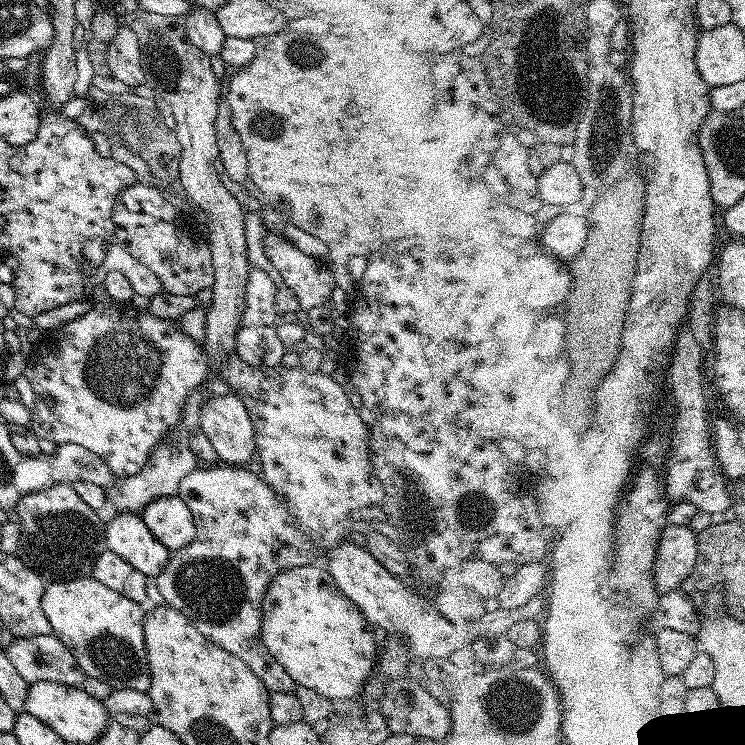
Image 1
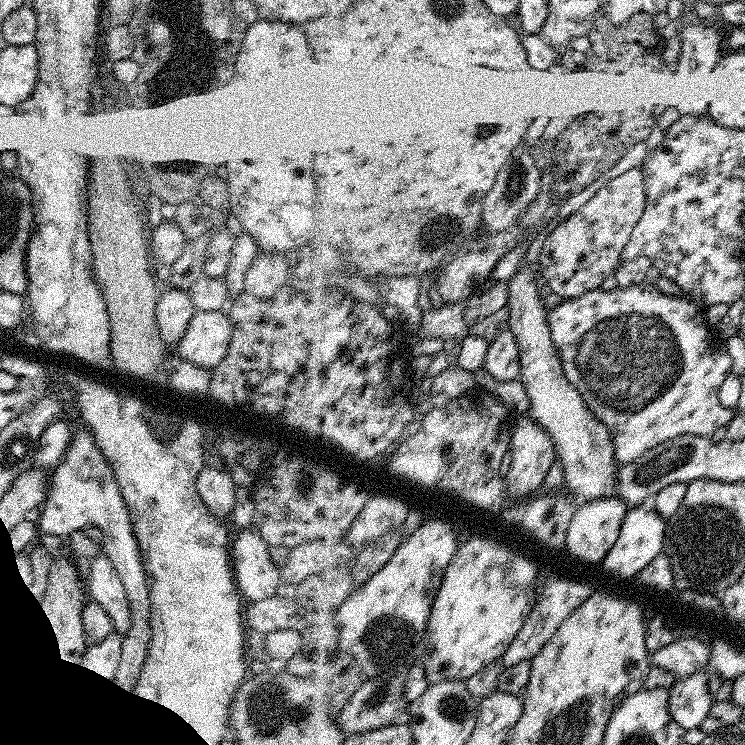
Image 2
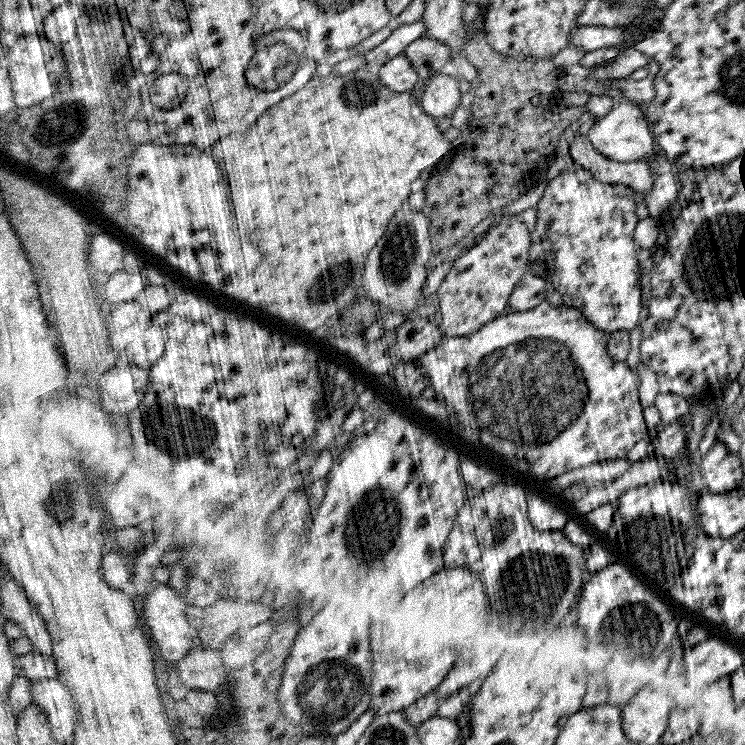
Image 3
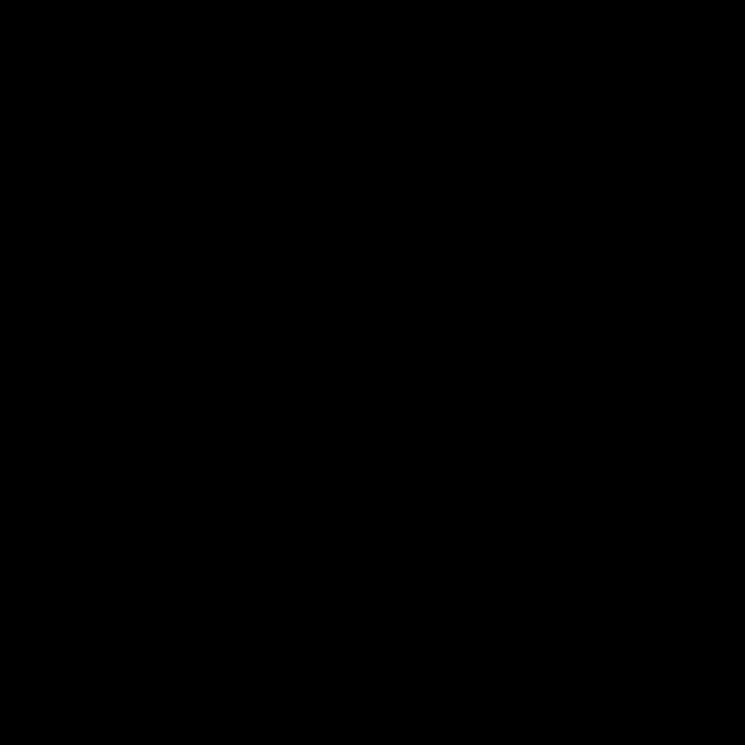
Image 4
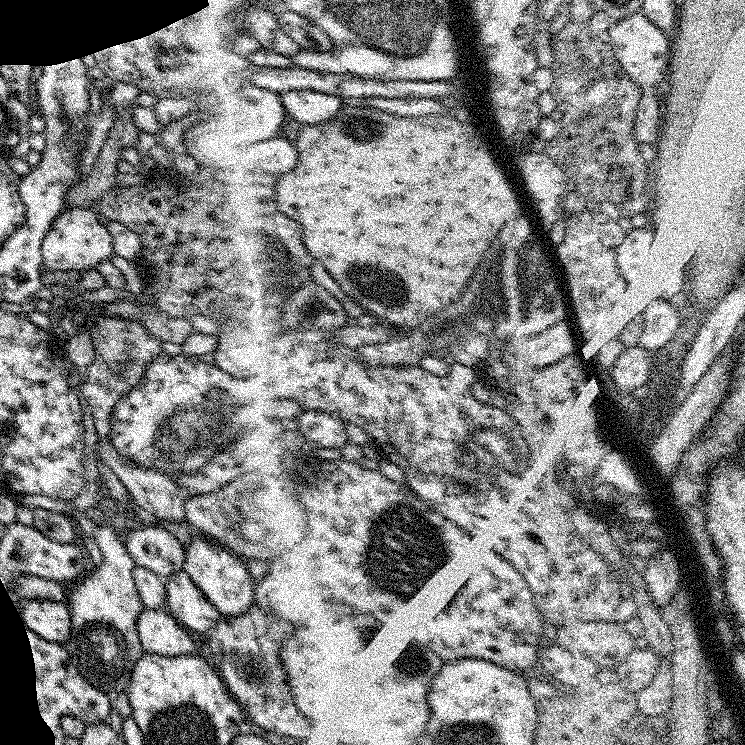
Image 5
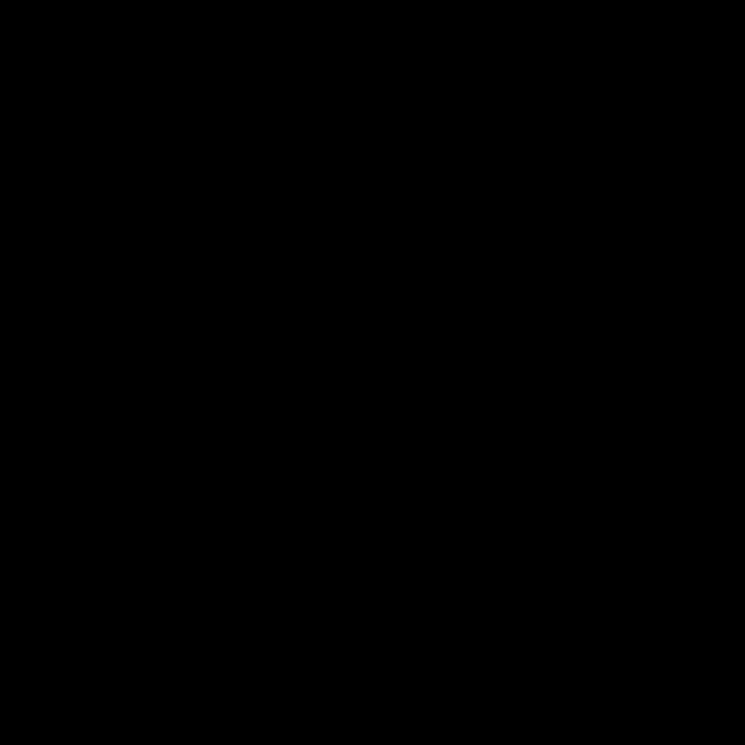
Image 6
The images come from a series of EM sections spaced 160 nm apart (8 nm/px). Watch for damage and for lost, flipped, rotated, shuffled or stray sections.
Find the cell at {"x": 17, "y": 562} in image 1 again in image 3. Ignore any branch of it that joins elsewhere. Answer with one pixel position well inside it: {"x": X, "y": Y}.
{"x": 726, "y": 589}

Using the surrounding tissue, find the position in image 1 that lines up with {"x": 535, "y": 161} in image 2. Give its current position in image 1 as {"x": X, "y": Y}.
{"x": 214, "y": 164}

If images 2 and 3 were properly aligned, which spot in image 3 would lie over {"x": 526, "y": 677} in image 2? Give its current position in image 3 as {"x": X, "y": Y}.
{"x": 460, "y": 709}

